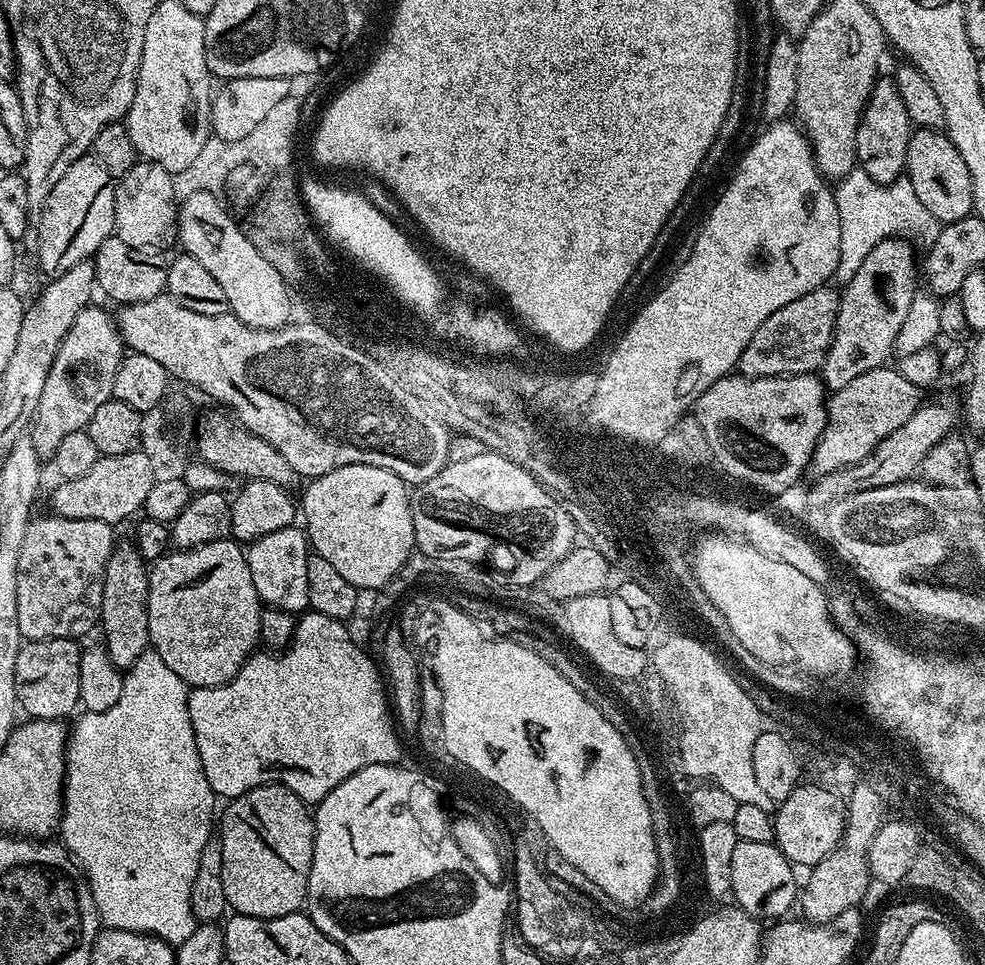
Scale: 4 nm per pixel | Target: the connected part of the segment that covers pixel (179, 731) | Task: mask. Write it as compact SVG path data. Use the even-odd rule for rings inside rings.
M149 650L124 672L122 694L110 710L75 717L68 737L64 814L58 829L59 839L88 878L101 925L156 936L173 946L186 942L198 923L192 912L194 878L202 850L214 836L212 811L218 803L202 770L190 722L189 691L190 685Z

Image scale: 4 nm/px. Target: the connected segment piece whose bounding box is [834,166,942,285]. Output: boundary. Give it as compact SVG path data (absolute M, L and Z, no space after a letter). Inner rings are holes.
M857 166L850 170L850 174L835 181L834 195L840 231L835 279L840 280L841 285L848 284L850 278L854 278L854 270L862 266L862 258L870 254L878 241L901 236L927 250L938 238L942 227L934 214L930 214L930 210L918 202L918 194L914 194L914 186L910 186L907 178L901 178L894 184L879 184L866 174L866 170Z

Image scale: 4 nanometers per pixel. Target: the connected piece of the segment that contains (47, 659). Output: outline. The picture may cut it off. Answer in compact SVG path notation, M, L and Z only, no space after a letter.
M29 640L21 643L18 658L14 662L14 682L16 683L16 703L28 711L33 720L64 720L77 711L80 703L78 690L78 666L80 665L81 645L74 640Z

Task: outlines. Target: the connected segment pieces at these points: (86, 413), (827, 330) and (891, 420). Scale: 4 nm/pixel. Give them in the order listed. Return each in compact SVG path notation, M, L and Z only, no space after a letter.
M96 307L83 308L78 318L74 318L74 326L70 326L66 338L62 338L54 366L50 366L50 374L46 374L46 387L42 398L38 398L38 410L30 429L30 439L42 462L51 462L66 434L85 431L98 406L112 399L114 378L124 361L126 345L113 313Z
M825 286L818 290L810 290L810 294L802 294L802 298L794 298L794 302L782 306L782 310L774 310L754 338L750 338L750 346L742 350L742 358L738 365L739 375L766 378L767 376L797 376L803 372L815 373L822 366L832 345L832 335L836 325L836 315L840 309L840 297L837 289Z
M885 366L866 370L866 374L842 386L842 390L831 393L826 400L828 421L812 455L811 471L822 477L861 464L887 436L906 422L906 418L920 409L924 402L922 392L921 385L906 382L895 367Z

